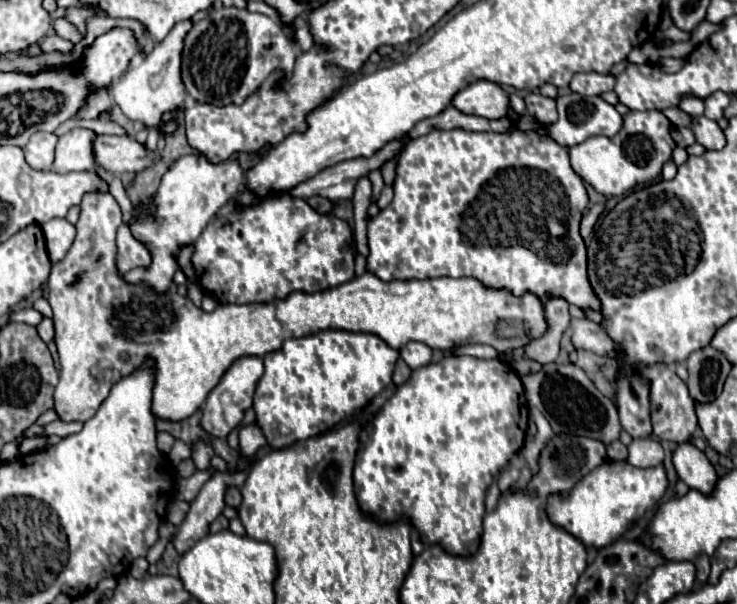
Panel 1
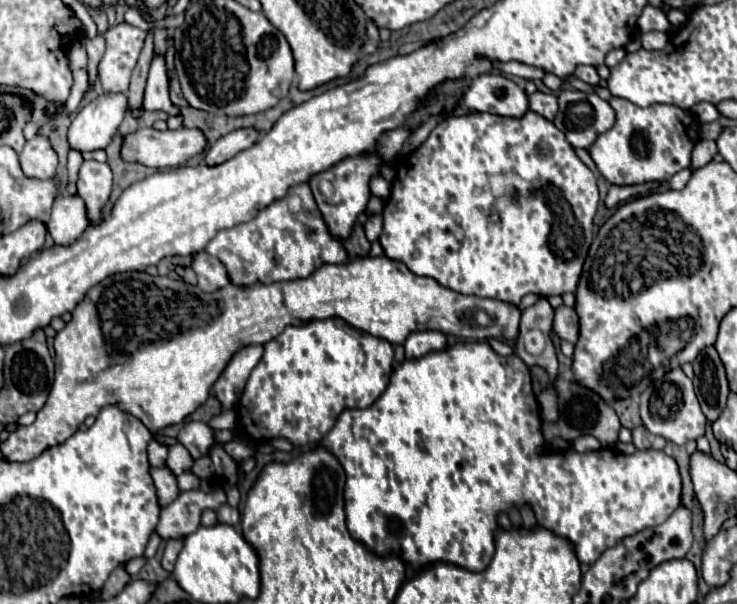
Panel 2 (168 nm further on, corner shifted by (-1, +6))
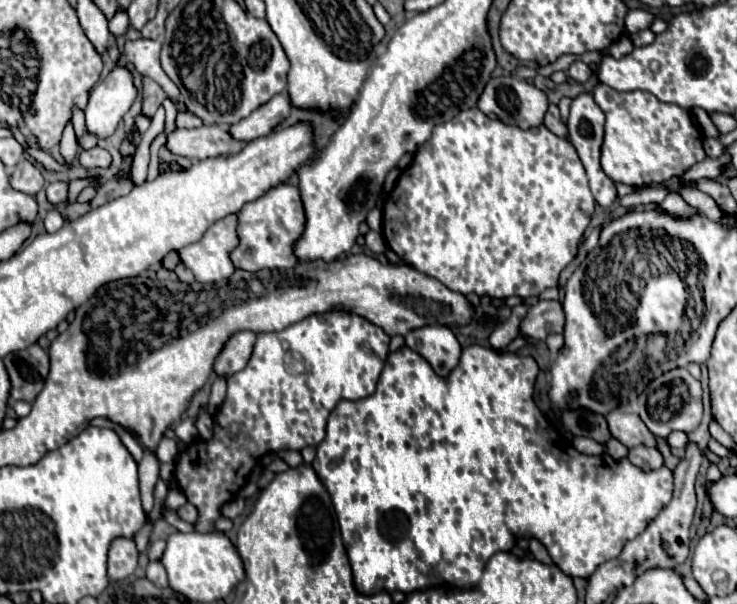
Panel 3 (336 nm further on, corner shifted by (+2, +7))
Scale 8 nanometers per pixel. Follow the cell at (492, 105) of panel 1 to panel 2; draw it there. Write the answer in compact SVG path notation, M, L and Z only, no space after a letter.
M501 74L475 76L463 96L463 102L471 110L509 118L523 118L529 112L525 90Z

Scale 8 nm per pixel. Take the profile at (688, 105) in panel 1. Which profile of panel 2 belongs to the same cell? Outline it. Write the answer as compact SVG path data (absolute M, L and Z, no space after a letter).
M699 102L699 106L693 106L691 108L691 112L697 116L697 120L699 122L713 122L713 120L717 120L721 114L717 112L717 108L713 106L713 104L709 104L709 102Z

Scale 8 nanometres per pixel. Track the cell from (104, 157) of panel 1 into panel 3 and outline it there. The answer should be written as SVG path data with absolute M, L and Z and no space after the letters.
M202 125L198 129L174 129L166 135L166 147L172 155L208 159L238 153L244 145L240 145L240 141L232 141L228 131L222 131L216 125Z

